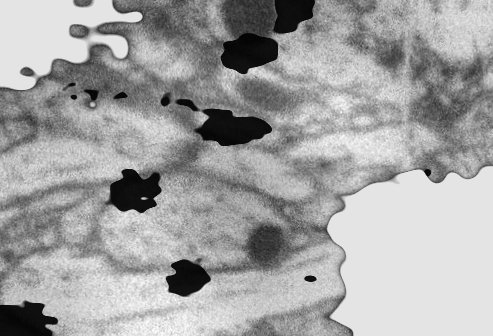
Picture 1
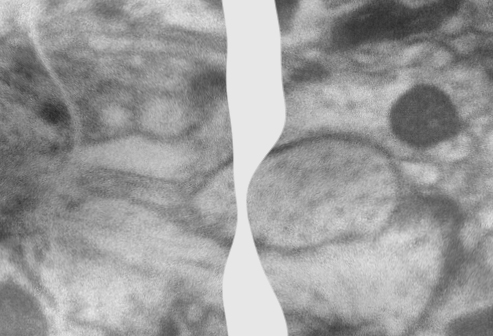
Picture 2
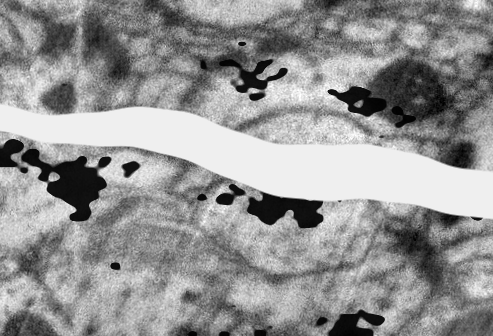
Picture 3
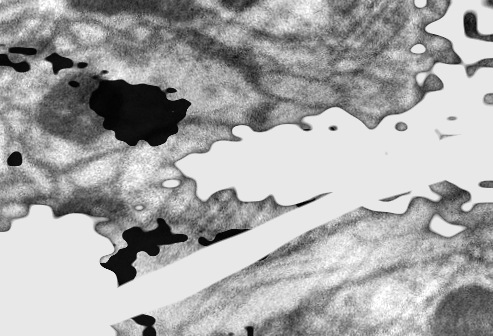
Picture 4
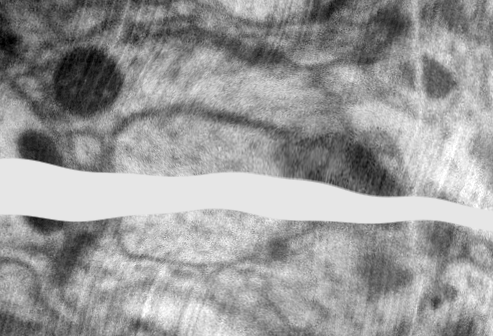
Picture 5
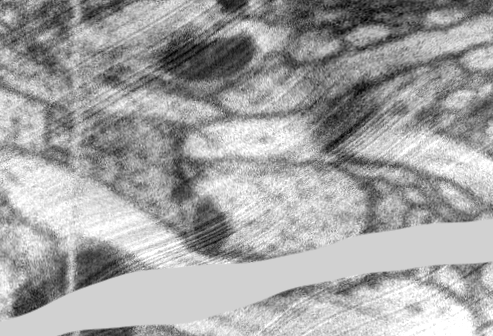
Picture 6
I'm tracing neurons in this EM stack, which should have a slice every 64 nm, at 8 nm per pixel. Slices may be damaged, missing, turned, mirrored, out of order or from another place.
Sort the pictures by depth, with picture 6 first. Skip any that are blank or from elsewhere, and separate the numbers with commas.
6, 1, 4, 2, 3, 5

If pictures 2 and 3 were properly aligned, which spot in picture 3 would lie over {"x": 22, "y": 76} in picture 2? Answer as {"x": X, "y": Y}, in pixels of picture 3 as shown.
{"x": 48, "y": 57}

